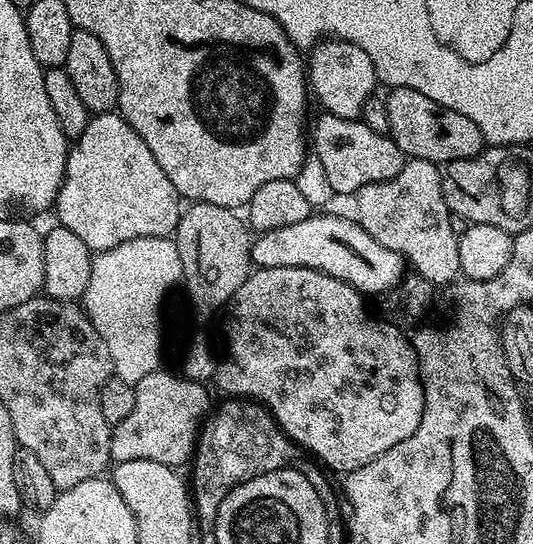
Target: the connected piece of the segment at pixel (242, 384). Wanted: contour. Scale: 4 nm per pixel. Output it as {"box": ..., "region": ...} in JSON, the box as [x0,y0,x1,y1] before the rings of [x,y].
{"box":[214,267,424,475],"region":[[[278,267],[253,268],[227,306],[228,358],[219,362],[214,378],[214,385],[225,389],[228,392],[225,394],[235,395],[240,399],[251,399],[263,405],[276,418],[276,424],[301,450],[309,449],[317,457],[313,457],[317,462],[323,463],[329,470],[337,469],[340,475],[354,472],[378,455],[390,451],[390,447],[402,443],[402,439],[410,439],[410,435],[418,431],[418,423],[422,423],[424,410],[424,381],[418,364],[417,350],[394,326],[384,326],[378,318],[371,317],[363,300],[365,301],[365,298],[359,289],[353,289],[351,285],[339,281],[336,277],[325,277],[315,271],[282,271]]]}

